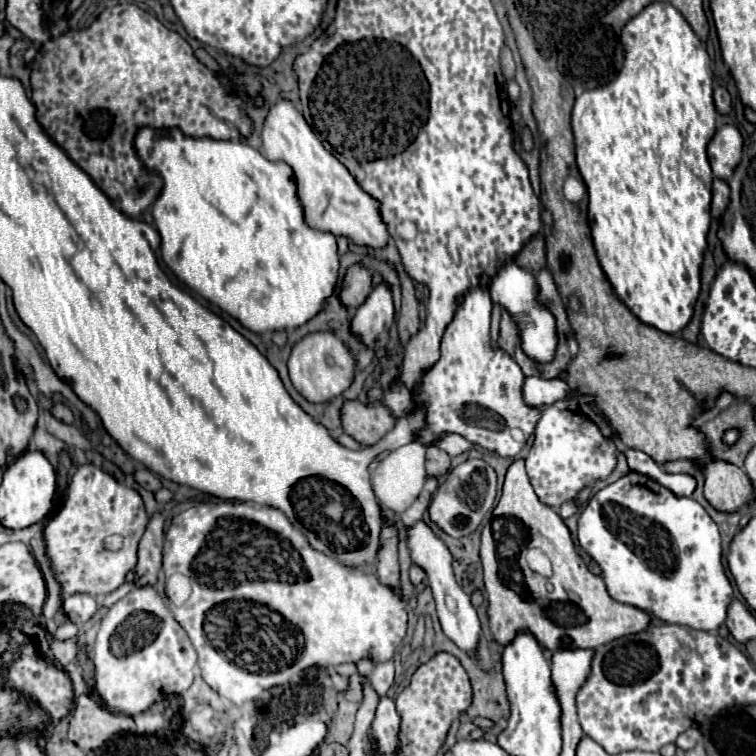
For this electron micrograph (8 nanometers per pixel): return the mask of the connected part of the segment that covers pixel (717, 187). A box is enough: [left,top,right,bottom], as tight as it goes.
[712,180,730,218]

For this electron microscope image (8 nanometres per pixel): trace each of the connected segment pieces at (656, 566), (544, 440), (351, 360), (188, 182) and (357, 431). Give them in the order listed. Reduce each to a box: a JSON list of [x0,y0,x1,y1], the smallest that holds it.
[[578,472,734,632],[526,394,616,510],[288,332,356,402],[136,130,340,332],[342,400,396,446]]

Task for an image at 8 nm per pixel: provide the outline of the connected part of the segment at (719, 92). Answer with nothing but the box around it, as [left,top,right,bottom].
[714,86,730,114]

